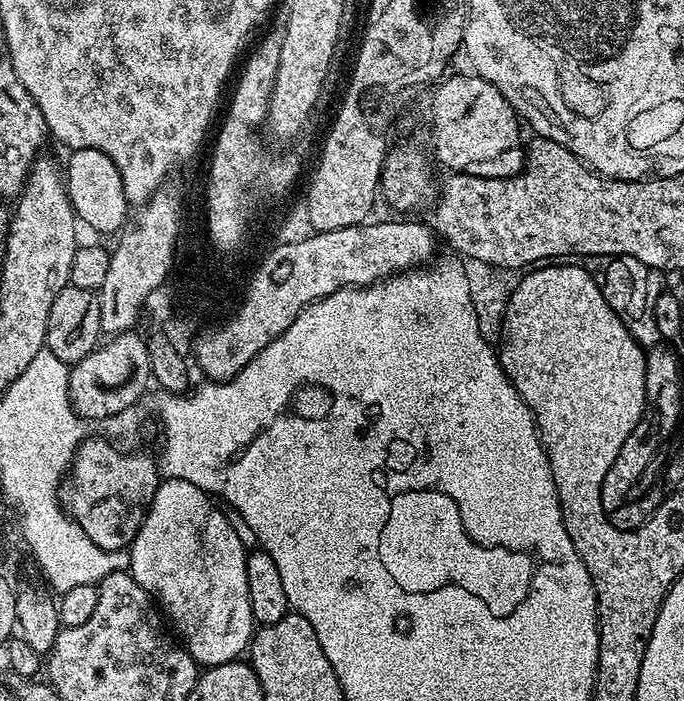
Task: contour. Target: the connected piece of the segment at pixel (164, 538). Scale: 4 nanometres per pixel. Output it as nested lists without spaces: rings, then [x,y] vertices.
[[[164,478],[156,488],[142,526],[130,545],[132,577],[159,605],[170,624],[172,619],[171,627],[174,632],[176,627],[177,632],[175,635],[182,641],[183,647],[187,648],[197,665],[204,668],[240,660],[243,652],[245,655],[249,651],[254,635],[250,590],[246,586],[248,552],[235,534],[228,515],[213,497],[194,486],[194,482]]]

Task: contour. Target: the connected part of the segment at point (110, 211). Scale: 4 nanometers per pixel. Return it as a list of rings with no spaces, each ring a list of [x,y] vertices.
[[[78,148],[67,155],[68,168],[66,164],[63,169],[64,182],[68,186],[68,197],[77,221],[96,232],[119,233],[129,223],[130,205],[122,186],[122,174],[118,174],[118,166],[114,166],[114,162],[110,162],[102,150],[93,148]]]

